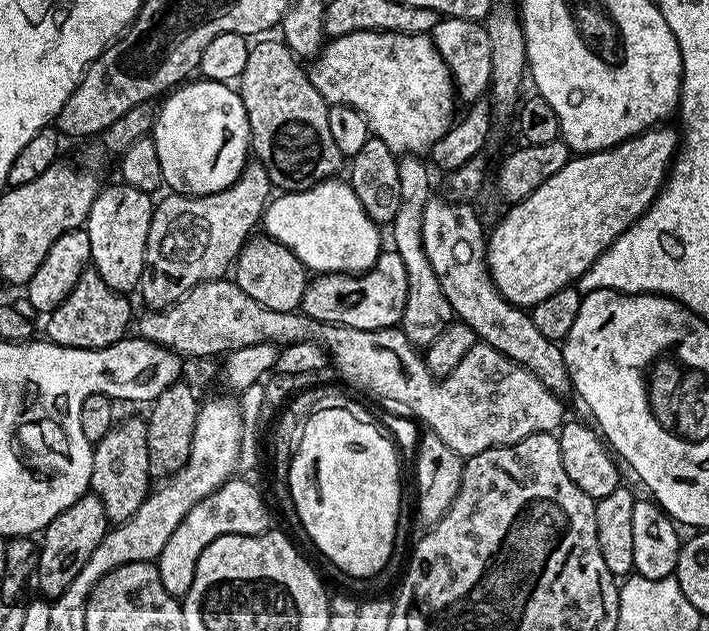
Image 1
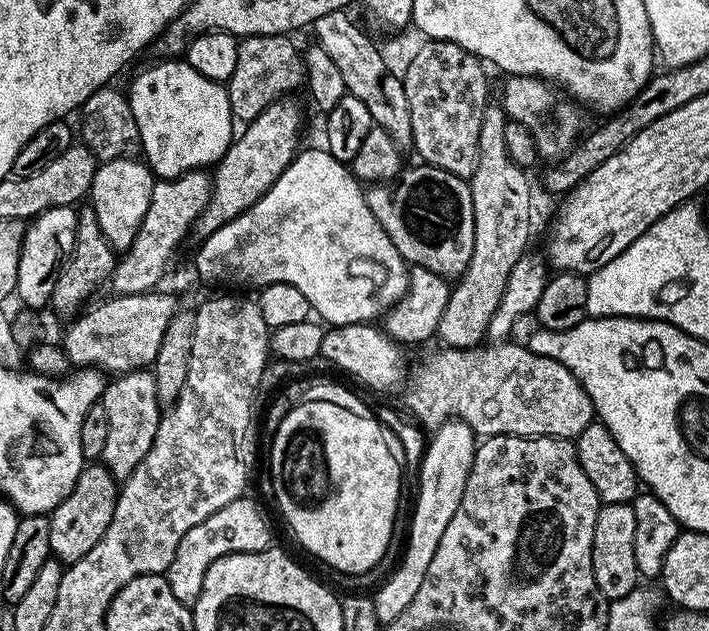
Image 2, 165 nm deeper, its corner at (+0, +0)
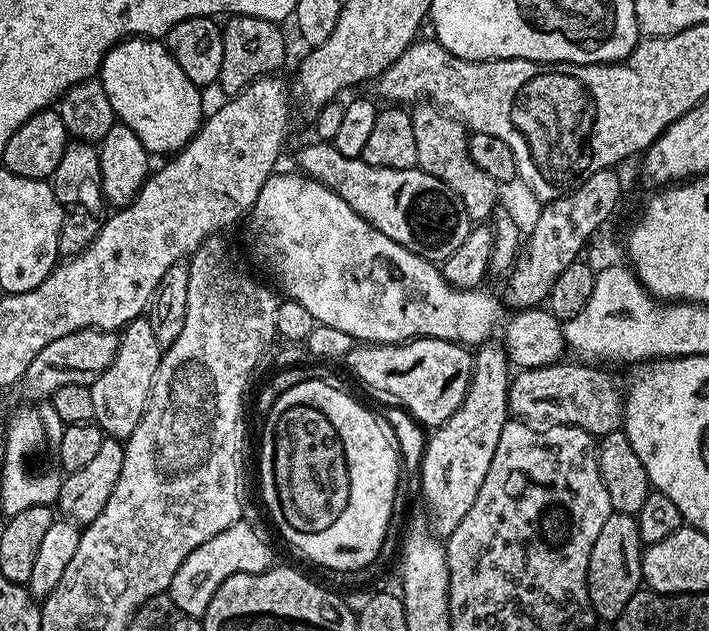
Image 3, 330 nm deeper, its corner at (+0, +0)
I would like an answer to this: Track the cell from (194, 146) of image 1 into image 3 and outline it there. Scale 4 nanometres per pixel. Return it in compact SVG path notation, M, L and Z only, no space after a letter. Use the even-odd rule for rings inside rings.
M134 36L121 40L106 54L98 73L98 79L100 85L106 90L106 98L110 98L110 106L114 110L117 121L130 126L130 130L138 134L142 146L150 154L179 152L196 137L197 130L206 119L204 100L200 97L201 89L194 82L190 82L190 78L186 78L182 66L174 62L167 43L159 39Z

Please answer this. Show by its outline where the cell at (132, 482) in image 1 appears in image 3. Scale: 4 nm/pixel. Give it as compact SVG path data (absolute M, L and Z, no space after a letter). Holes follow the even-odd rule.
M146 318L125 324L118 336L114 362L90 386L90 398L94 401L94 423L104 431L105 437L126 442L138 430L142 414L150 398L150 386L154 382L154 370L162 355L158 341Z

